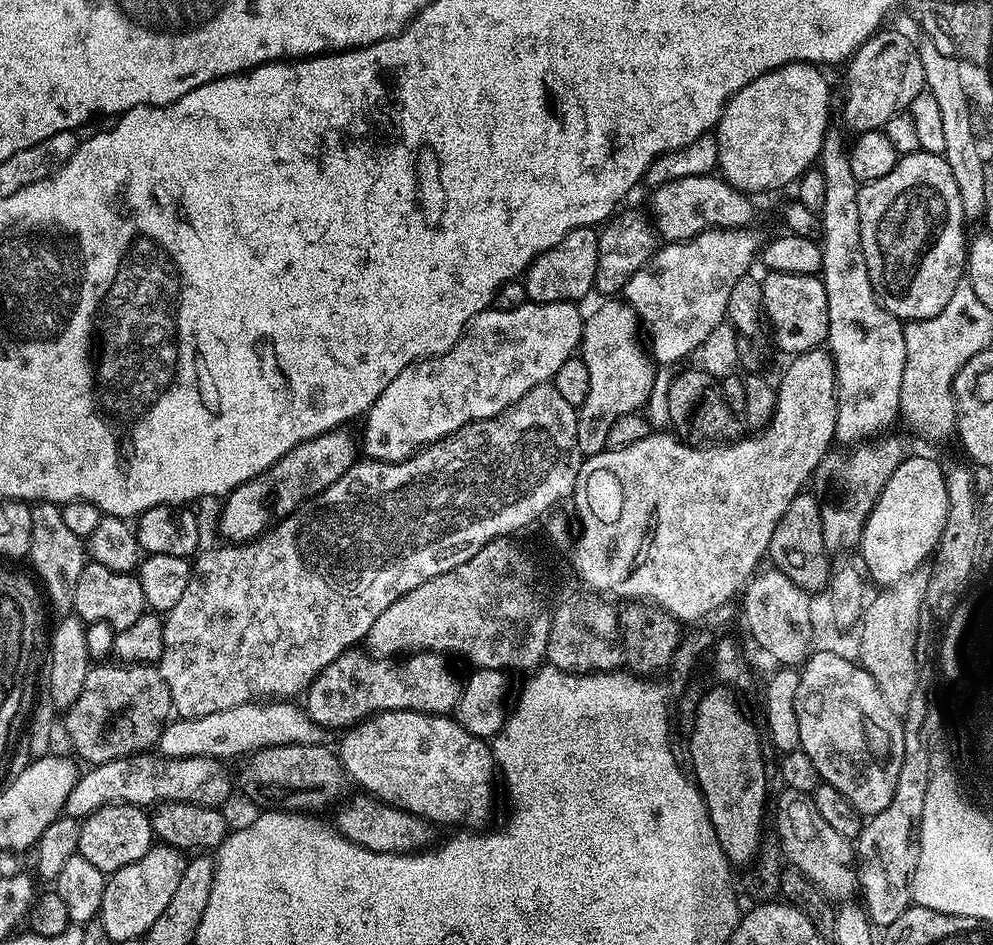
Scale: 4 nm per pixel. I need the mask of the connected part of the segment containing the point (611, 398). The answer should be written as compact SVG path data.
M612 298L603 301L591 315L585 317L583 334L581 336L580 357L586 362L586 370L590 375L590 391L583 406L577 411L578 444L581 455L585 457L596 456L605 451L608 445L610 427L623 414L637 412L643 409L654 393L656 386L655 363L647 349L641 345L640 319L635 309L627 301Z

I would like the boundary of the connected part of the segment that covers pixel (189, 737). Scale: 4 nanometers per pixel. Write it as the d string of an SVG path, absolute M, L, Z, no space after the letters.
M249 702L230 710L218 710L218 714L206 714L202 718L173 719L165 724L160 736L159 755L177 760L183 756L244 756L259 752L261 748L286 746L287 744L325 743L326 729L308 716L308 710L296 702Z

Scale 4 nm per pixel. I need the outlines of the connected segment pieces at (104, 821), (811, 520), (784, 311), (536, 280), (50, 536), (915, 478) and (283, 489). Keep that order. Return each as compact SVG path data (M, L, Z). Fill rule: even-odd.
M107 804L96 812L83 817L80 833L78 834L77 853L98 866L106 874L122 870L122 866L130 866L130 862L138 862L142 854L146 854L154 847L149 813L140 806L127 804Z
M805 490L786 506L786 514L774 526L774 538L770 538L767 559L772 560L771 567L777 572L781 572L794 582L806 593L815 594L823 591L828 585L828 570L830 565L830 553L824 549L824 539L822 538L822 514L820 513L820 500L811 491Z
M768 272L765 277L762 280L762 312L772 323L777 346L787 354L821 347L828 338L828 307L823 279L819 275L799 276L785 272Z
M595 227L575 228L566 234L566 238L562 238L562 242L558 242L558 246L540 253L523 277L529 301L533 304L549 304L559 300L580 302L588 291L591 293L596 283L599 241Z
M37 503L32 508L32 533L30 534L30 550L27 559L32 560L32 568L40 575L40 580L44 583L44 588L48 591L48 600L60 611L60 614L68 614L73 611L72 603L76 600L76 587L81 587L84 579L84 566L86 563L86 544L70 526L66 526L61 505Z
M912 456L909 460L901 459L894 474L890 474L890 482L886 482L858 545L858 552L864 555L863 567L866 572L868 567L877 585L901 583L935 553L946 526L948 509L944 473L938 461L928 456Z
M339 427L323 432L312 439L303 440L288 451L274 466L260 476L240 484L225 497L220 516L220 530L225 539L245 543L262 536L275 523L289 516L308 498L328 489L353 467L360 456L360 446L349 429Z

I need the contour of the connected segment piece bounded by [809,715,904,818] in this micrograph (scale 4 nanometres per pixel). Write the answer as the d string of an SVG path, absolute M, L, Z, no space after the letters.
M899 715L872 716L868 724L859 725L858 732L864 735L865 744L860 738L853 739L846 750L840 752L812 752L810 762L820 772L820 778L833 793L839 794L852 805L864 818L878 815L886 806L890 806L890 798L894 798L894 790L898 786L898 770L902 770L904 752L904 734Z

